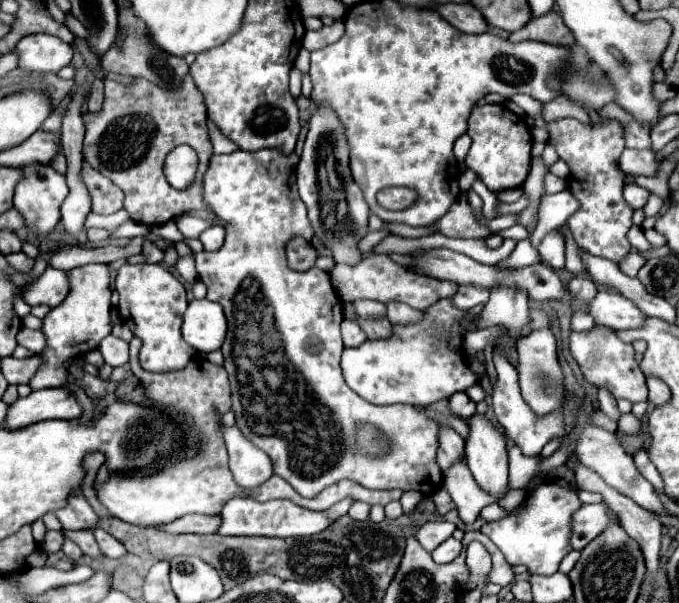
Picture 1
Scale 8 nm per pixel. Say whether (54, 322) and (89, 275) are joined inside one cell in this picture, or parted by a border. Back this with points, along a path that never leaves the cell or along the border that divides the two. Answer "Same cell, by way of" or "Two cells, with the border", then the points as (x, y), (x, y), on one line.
Same cell, by way of (64, 325)

